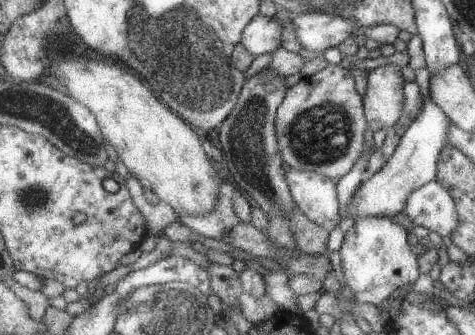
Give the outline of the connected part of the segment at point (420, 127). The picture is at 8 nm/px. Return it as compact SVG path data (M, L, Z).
M428 98L423 100L423 112L416 115L401 136L392 155L366 180L362 180L348 202L346 217L354 222L364 217L391 217L403 212L406 197L428 181L434 181L436 163L450 122Z

